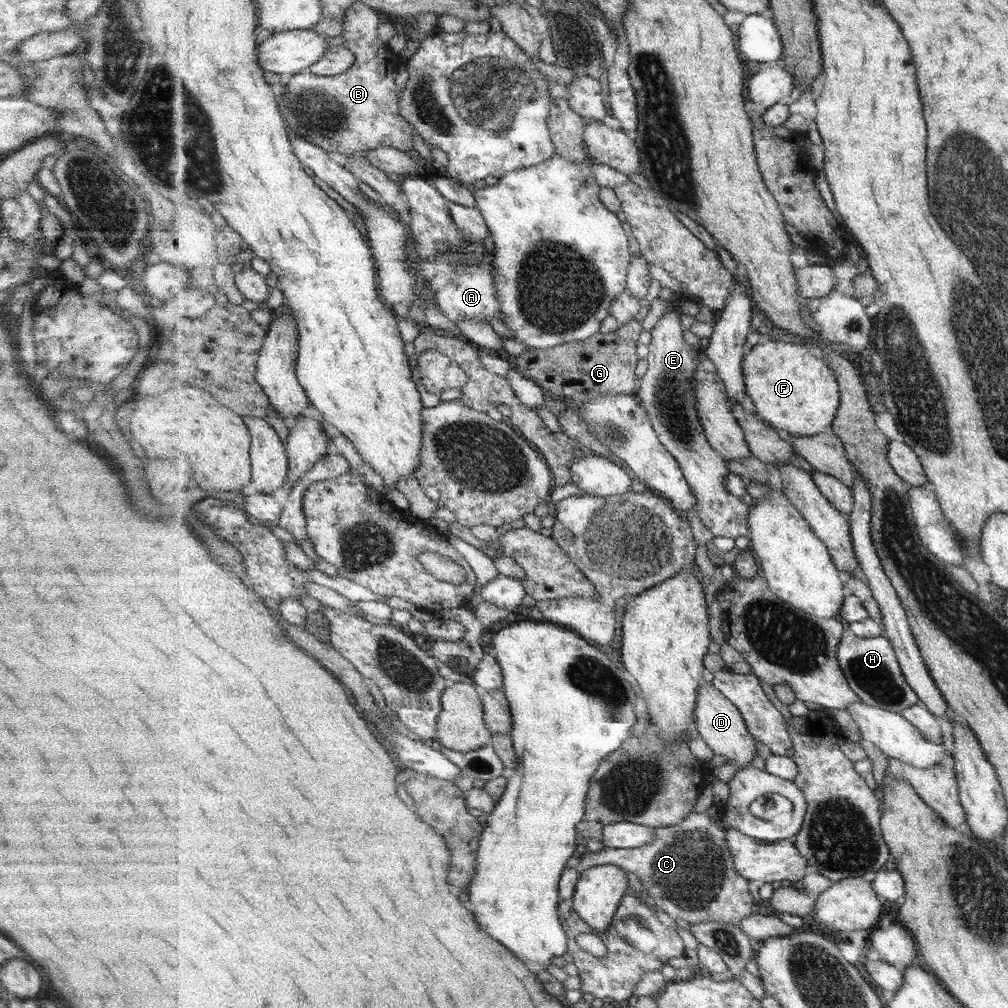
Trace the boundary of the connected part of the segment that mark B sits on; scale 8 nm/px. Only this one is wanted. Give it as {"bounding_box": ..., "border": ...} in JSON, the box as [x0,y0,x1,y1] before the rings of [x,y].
{"bounding_box":[279,1,415,155],"border":[[[357,1],[347,9],[343,19],[344,29],[340,36],[342,36],[344,39],[342,42],[343,45],[353,47],[355,57],[357,57],[354,66],[339,76],[315,75],[314,73],[309,72],[309,70],[293,75],[292,79],[287,85],[287,92],[285,92],[285,94],[283,94],[283,96],[279,99],[280,110],[286,120],[286,123],[291,126],[291,128],[294,128],[294,131],[299,133],[303,139],[306,139],[307,141],[324,148],[327,152],[340,152],[341,154],[349,155],[358,152],[358,150],[372,151],[375,150],[375,148],[393,147],[402,150],[403,152],[415,153],[413,150],[413,126],[411,126],[410,122],[407,121],[406,117],[404,117],[400,112],[399,86],[397,86],[397,82],[395,82],[395,77],[397,76],[398,70],[403,67],[403,62],[401,62],[403,57],[399,53],[393,52],[393,50],[389,48],[388,44],[381,40],[381,36],[379,36],[381,14],[379,14],[378,10],[371,8],[368,4]]]}

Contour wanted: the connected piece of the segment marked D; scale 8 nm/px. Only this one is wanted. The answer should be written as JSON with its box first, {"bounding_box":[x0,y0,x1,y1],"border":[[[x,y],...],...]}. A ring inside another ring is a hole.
{"bounding_box":[695,682,757,769],"border":[[[703,682],[698,692],[698,708],[696,708],[695,730],[700,733],[704,742],[715,754],[720,754],[735,769],[749,766],[757,756],[757,742],[748,729],[742,712],[720,690],[713,686],[713,682]]]}

